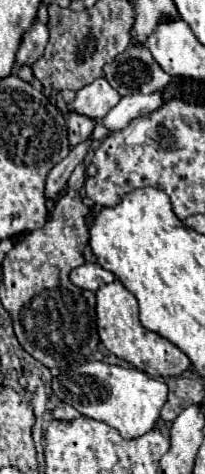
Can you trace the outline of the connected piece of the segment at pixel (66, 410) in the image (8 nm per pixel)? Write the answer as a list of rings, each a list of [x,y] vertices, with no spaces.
[[[59,403],[53,411],[51,411],[51,417],[53,419],[59,419],[59,421],[71,421],[71,419],[75,419],[75,417],[79,417],[81,413],[79,411],[75,411],[71,405],[67,405],[67,403]]]

